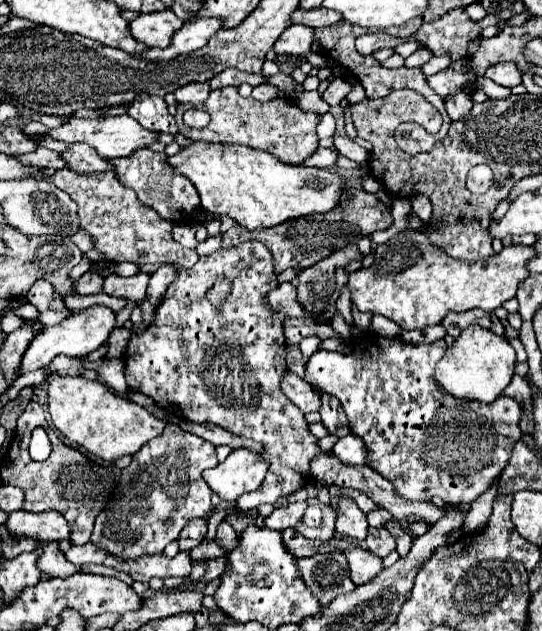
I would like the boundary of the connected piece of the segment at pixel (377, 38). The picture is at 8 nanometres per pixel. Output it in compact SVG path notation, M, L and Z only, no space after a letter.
M367 32L367 34L357 38L357 50L365 56L371 56L373 52L387 48L387 46L395 48L399 44L403 44L403 38L393 38L393 36L383 34L383 32Z

